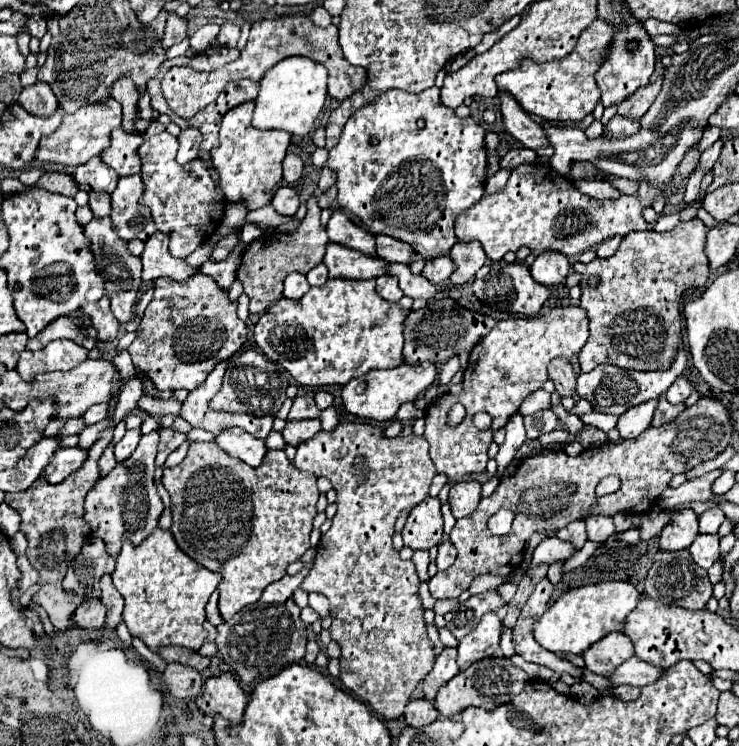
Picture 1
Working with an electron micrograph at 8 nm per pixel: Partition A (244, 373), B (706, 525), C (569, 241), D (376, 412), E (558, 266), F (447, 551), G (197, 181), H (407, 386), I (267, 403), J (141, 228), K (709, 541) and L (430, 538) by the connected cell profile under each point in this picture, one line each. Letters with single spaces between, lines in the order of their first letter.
A I
B
C
D H
E
F
G
J
K
L

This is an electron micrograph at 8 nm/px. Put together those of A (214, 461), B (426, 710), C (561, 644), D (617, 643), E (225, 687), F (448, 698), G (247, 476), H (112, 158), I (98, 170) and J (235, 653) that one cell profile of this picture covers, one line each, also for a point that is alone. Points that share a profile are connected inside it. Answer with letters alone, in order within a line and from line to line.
A G
B
C
D
E
F
H
I
J

